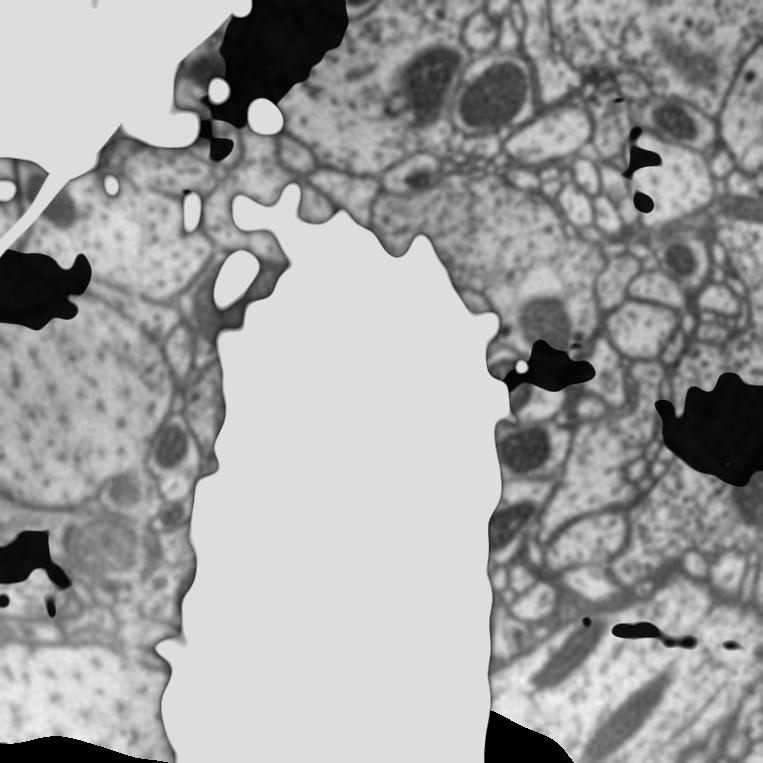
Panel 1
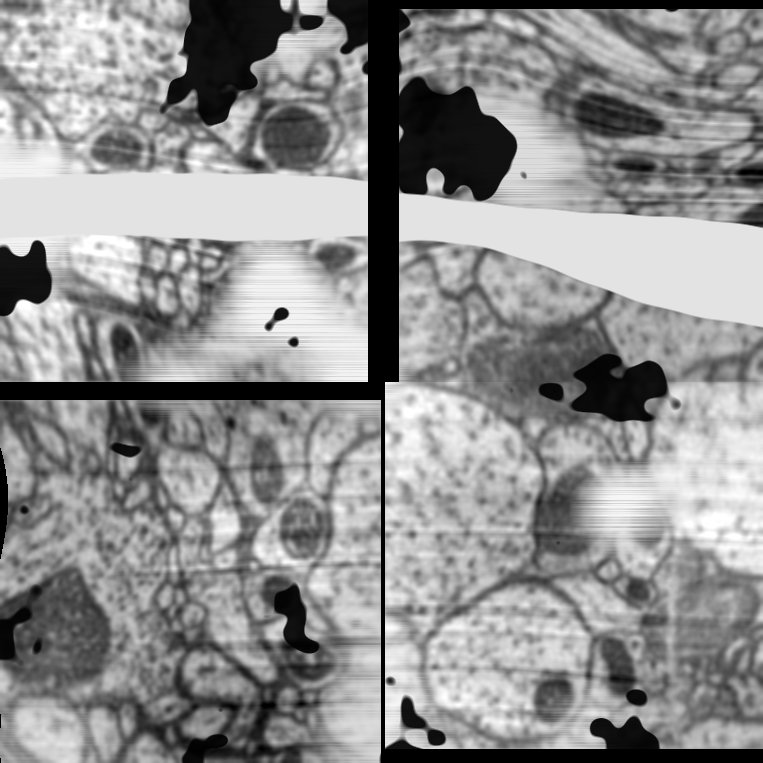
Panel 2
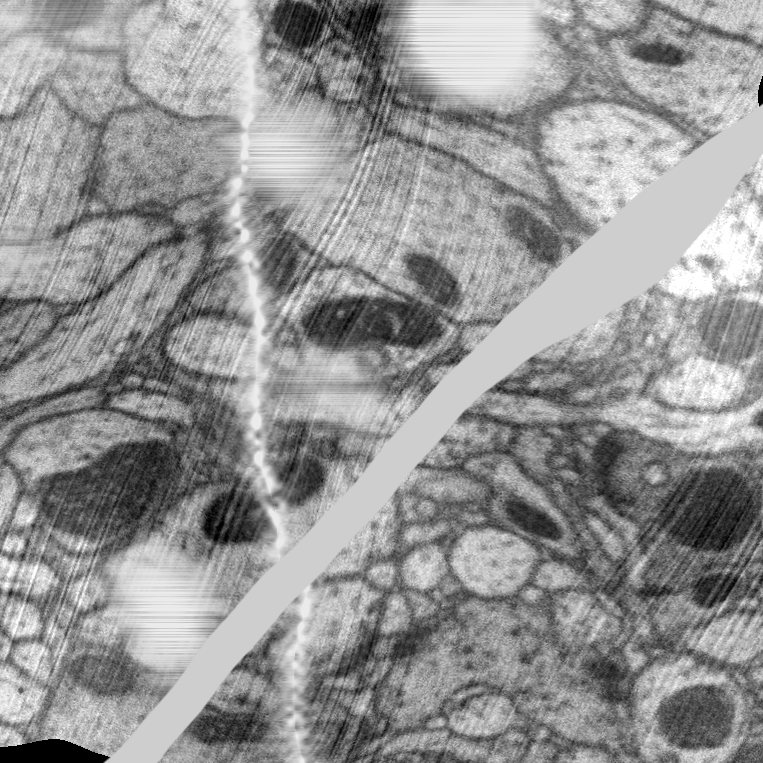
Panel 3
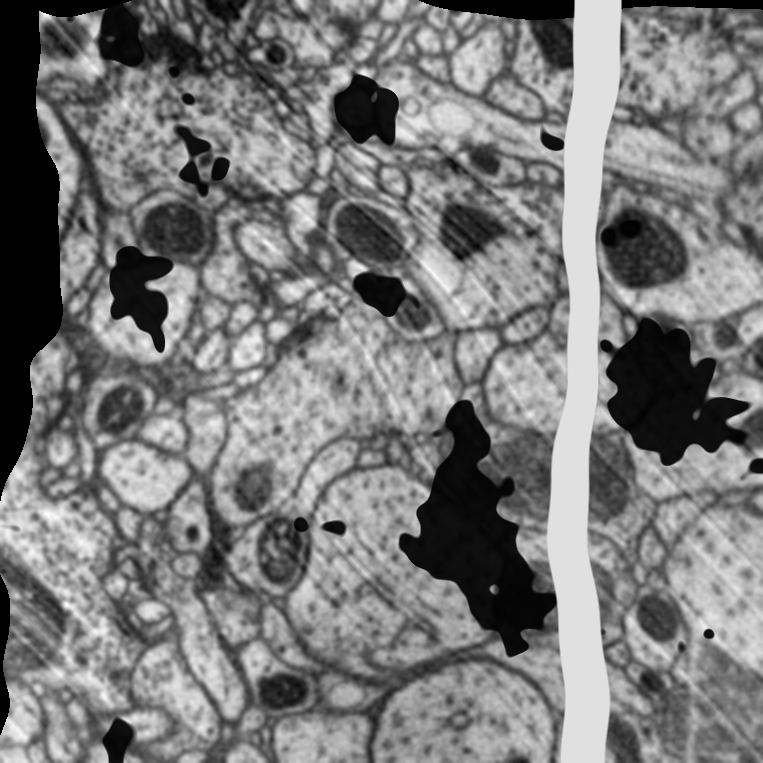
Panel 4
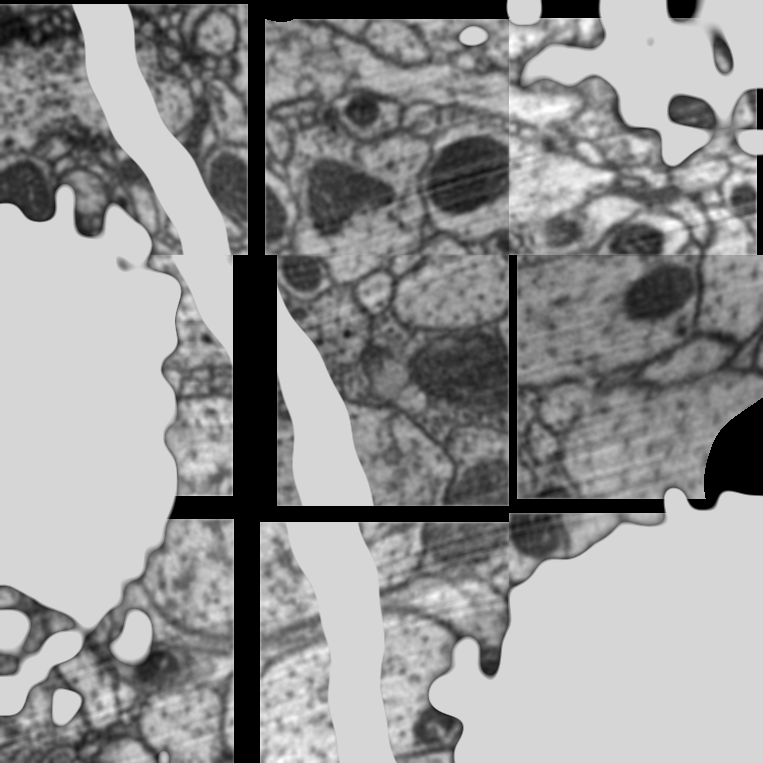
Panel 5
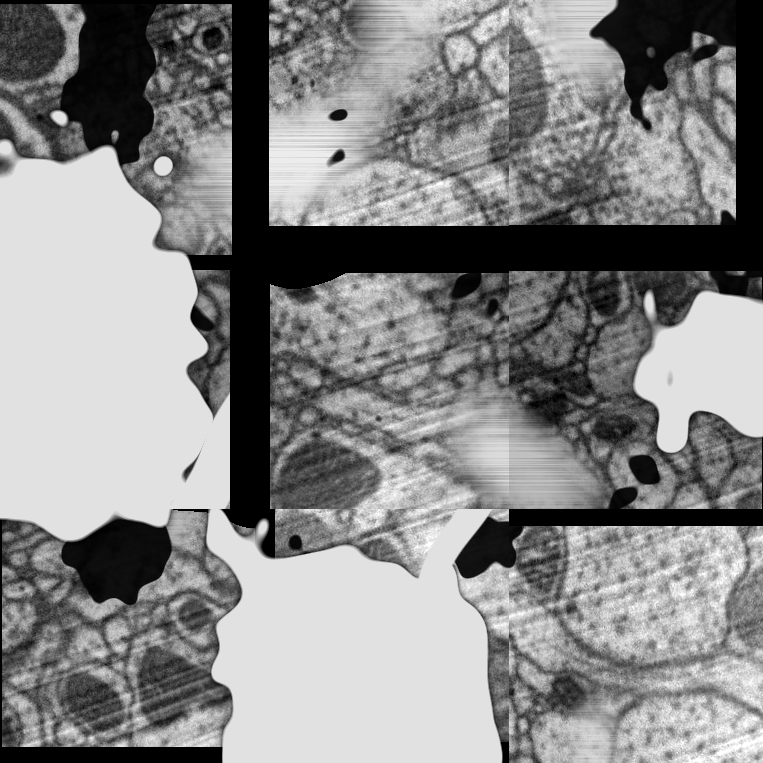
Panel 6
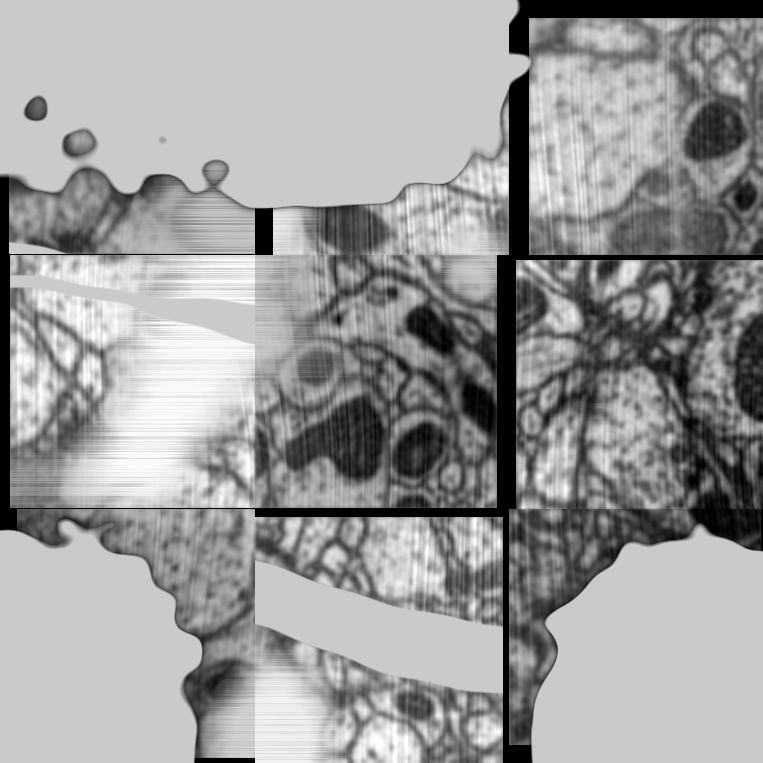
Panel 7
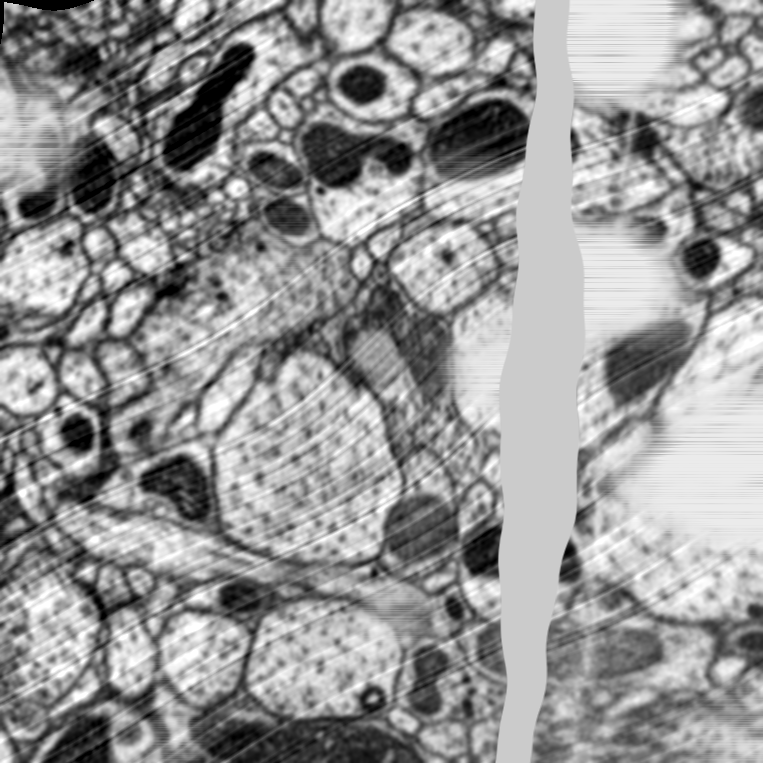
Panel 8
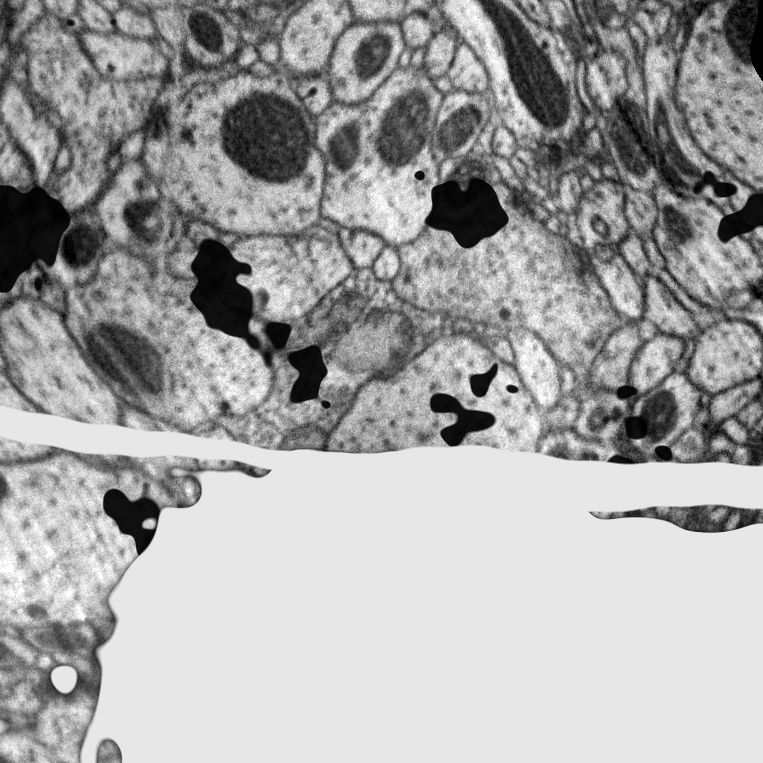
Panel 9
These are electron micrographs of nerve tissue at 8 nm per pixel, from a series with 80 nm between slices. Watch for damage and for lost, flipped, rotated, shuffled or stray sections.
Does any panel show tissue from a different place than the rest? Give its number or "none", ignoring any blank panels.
3

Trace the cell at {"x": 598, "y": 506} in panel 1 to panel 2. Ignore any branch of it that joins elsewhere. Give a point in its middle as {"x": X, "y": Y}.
{"x": 224, "y": 619}

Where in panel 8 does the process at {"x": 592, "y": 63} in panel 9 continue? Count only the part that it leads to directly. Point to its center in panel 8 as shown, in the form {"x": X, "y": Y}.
{"x": 116, "y": 135}

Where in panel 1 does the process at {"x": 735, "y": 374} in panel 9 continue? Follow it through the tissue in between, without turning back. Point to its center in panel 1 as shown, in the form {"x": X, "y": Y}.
{"x": 639, "y": 330}

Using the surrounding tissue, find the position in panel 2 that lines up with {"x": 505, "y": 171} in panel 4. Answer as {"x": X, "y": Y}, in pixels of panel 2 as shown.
{"x": 462, "y": 17}

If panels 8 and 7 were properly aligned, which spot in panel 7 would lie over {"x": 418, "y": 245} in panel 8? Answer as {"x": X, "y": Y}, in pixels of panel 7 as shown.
{"x": 24, "y": 358}

